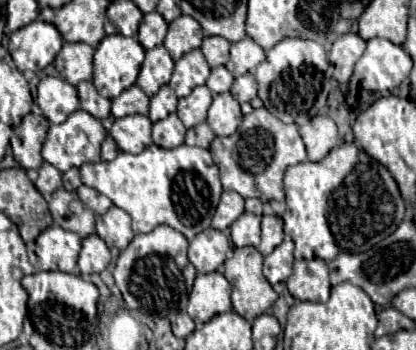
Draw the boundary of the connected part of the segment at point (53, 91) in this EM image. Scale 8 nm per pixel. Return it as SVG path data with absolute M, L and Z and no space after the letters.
M46 76L38 84L38 106L52 124L62 124L78 110L78 92L60 76Z

